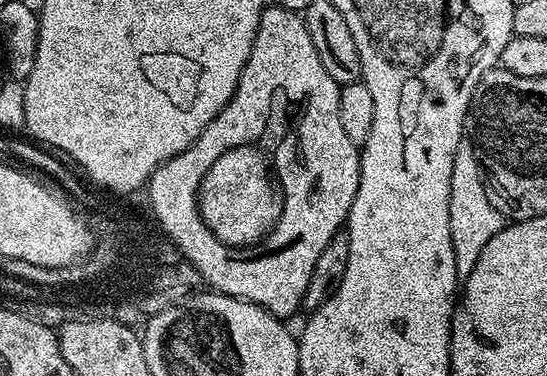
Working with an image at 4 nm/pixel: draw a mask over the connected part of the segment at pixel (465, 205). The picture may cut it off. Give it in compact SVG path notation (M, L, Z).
M463 138L452 162L452 182L448 194L448 226L452 230L452 250L456 254L456 270L459 277L464 278L472 274L472 266L476 266L484 246L488 246L489 240L494 235L500 234L504 226L502 211L498 209L495 197L488 191L475 141L470 138Z

